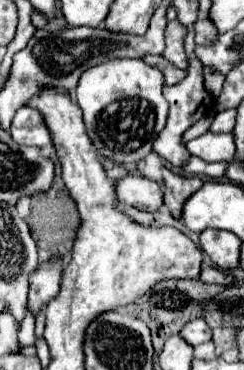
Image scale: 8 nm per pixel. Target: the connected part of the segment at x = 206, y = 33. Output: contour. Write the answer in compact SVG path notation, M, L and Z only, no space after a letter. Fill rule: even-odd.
M201 18L195 22L195 44L207 44L213 42L217 36L217 30L209 18Z

